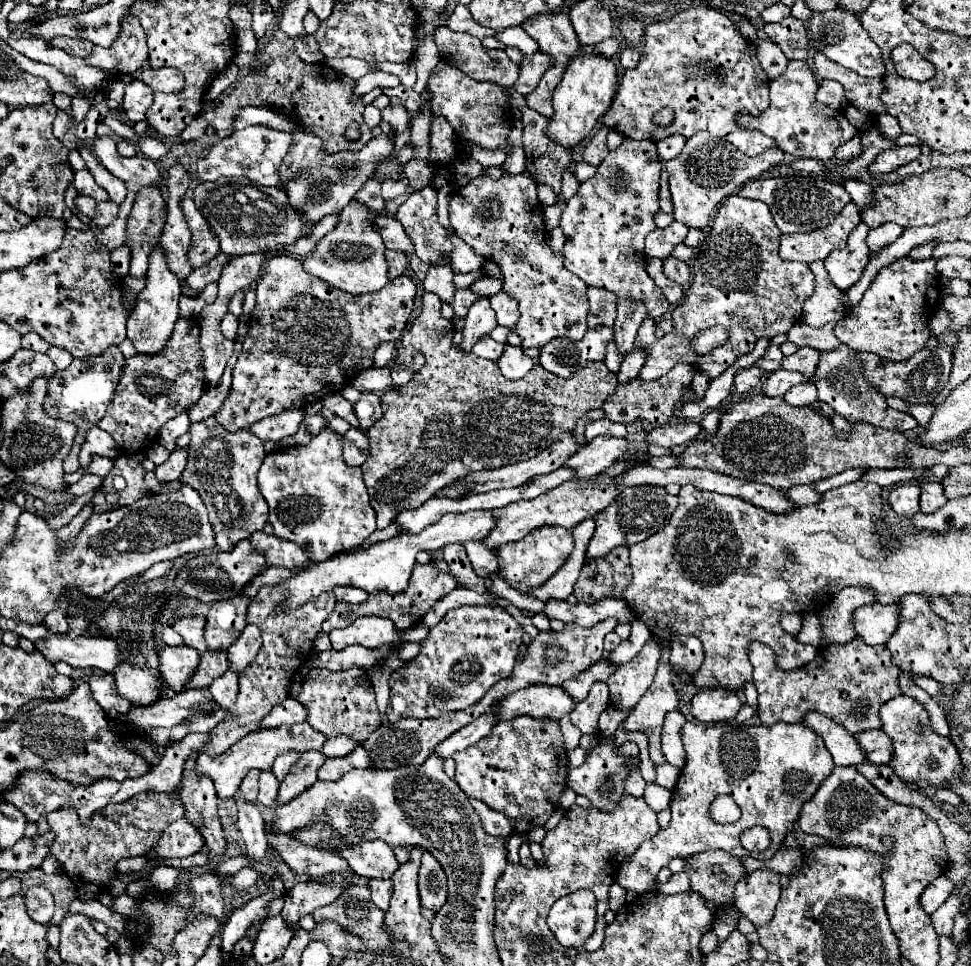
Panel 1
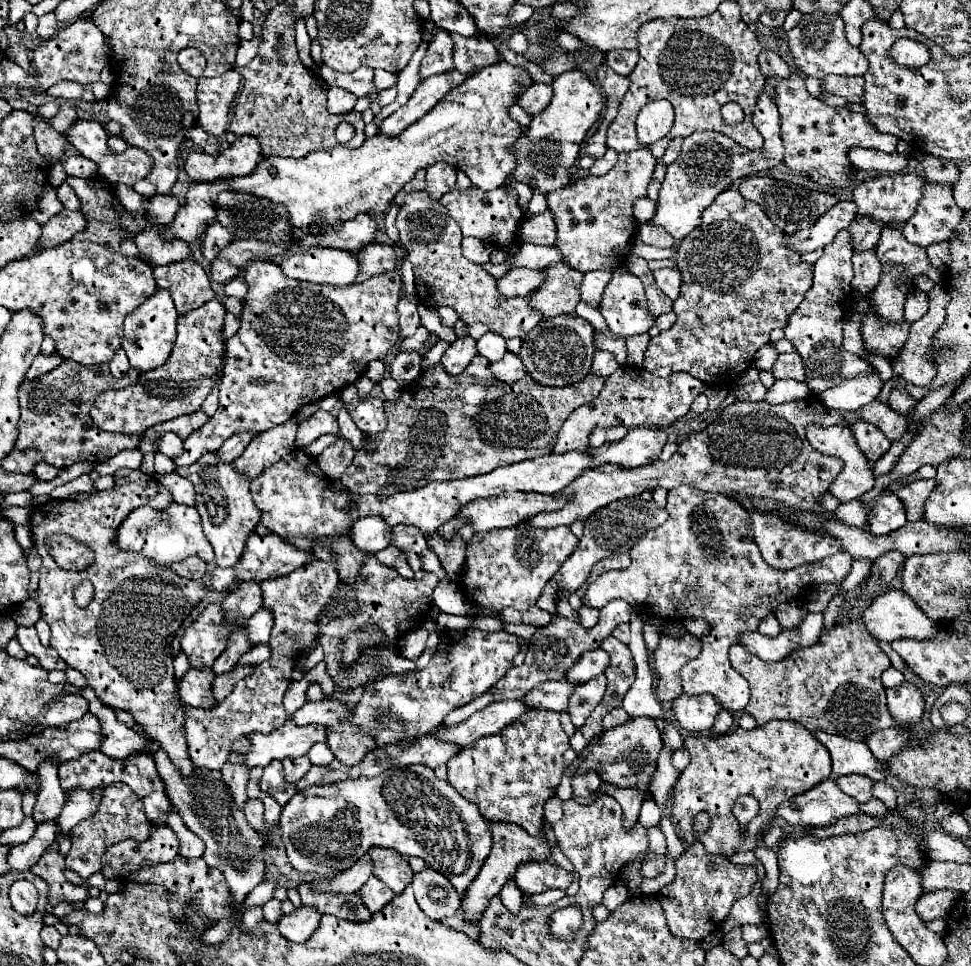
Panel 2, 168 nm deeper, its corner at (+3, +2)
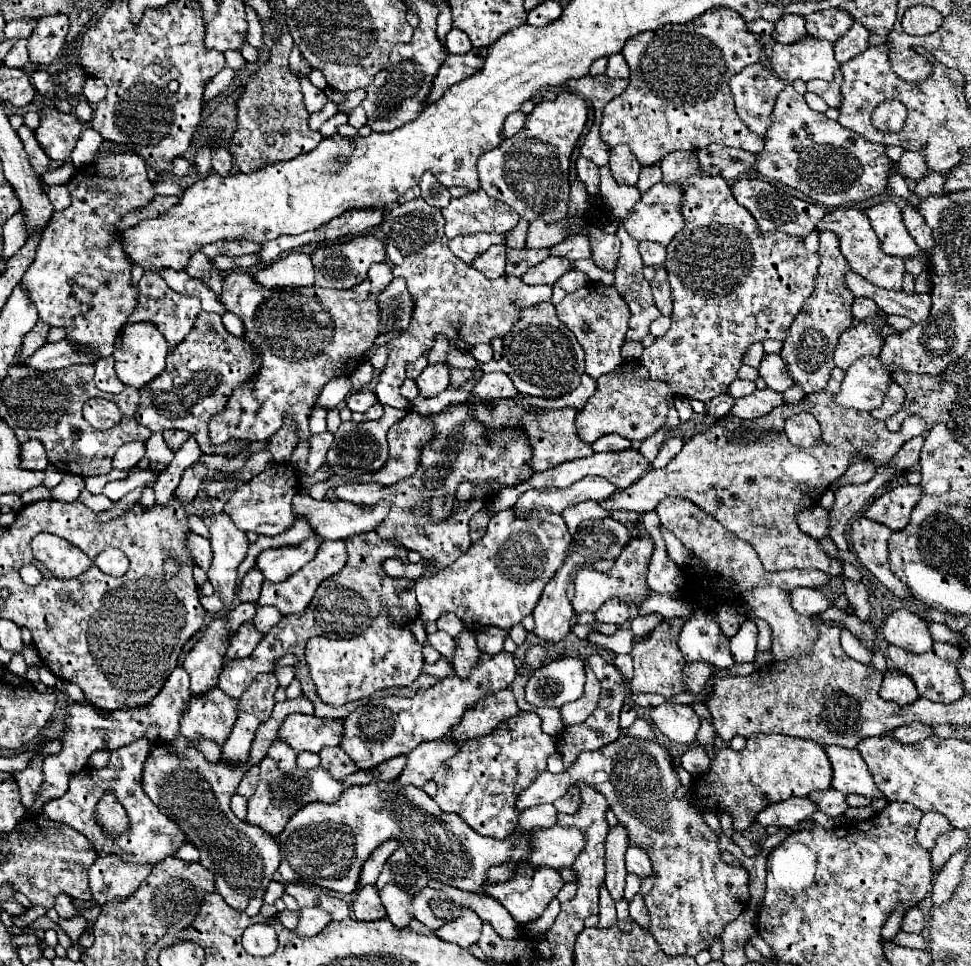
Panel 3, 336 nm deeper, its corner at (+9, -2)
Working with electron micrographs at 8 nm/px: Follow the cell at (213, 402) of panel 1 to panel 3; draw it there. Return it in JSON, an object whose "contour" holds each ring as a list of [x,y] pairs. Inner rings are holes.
{"contour":[[[170,429],[170,431],[164,431],[162,435],[164,435],[166,445],[168,445],[172,451],[178,451],[180,445],[190,439],[190,433],[188,433],[188,431],[174,431],[174,429]]]}

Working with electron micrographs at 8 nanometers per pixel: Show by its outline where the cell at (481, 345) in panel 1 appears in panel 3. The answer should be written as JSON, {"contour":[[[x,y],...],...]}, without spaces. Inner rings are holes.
{"contour":[[[478,345],[478,347],[472,347],[470,353],[480,361],[480,363],[490,363],[492,361],[492,347],[490,345]]]}

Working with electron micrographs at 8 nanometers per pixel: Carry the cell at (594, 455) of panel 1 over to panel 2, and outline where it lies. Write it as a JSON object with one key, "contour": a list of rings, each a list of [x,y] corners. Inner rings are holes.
{"contour":[[[590,449],[584,451],[568,451],[564,455],[544,455],[520,463],[512,463],[506,467],[498,467],[490,473],[476,475],[476,477],[466,477],[466,479],[456,479],[456,481],[432,481],[426,487],[414,489],[414,491],[404,491],[396,493],[392,497],[380,497],[380,495],[356,495],[350,493],[350,497],[356,503],[356,515],[358,517],[368,517],[368,515],[380,515],[384,517],[390,525],[414,525],[422,533],[434,533],[442,523],[450,521],[458,513],[462,505],[468,501],[474,501],[478,497],[498,497],[508,491],[536,491],[544,495],[554,495],[560,493],[564,487],[568,487],[574,479],[578,479],[586,469],[590,469],[592,455]]]}

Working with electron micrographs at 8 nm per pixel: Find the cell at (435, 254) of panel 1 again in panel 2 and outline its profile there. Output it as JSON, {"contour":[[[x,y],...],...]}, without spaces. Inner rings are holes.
{"contour":[[[414,191],[404,197],[396,227],[400,233],[400,241],[410,253],[416,275],[416,293],[424,305],[450,305],[456,309],[462,321],[486,323],[490,331],[502,335],[504,339],[526,337],[528,331],[538,325],[540,313],[530,307],[528,297],[500,297],[496,291],[496,279],[482,271],[480,265],[464,259],[460,251],[462,233],[458,223],[448,215],[446,207],[442,207],[438,201],[432,201],[426,191]]]}

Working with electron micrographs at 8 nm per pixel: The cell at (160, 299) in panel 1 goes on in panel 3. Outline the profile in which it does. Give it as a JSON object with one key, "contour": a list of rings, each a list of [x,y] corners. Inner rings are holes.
{"contour":[[[134,323],[134,325],[124,327],[120,333],[120,339],[116,341],[114,371],[124,385],[134,387],[134,389],[142,389],[146,383],[150,383],[154,377],[158,377],[164,371],[166,355],[168,355],[166,339],[158,331],[158,327],[152,323]]]}

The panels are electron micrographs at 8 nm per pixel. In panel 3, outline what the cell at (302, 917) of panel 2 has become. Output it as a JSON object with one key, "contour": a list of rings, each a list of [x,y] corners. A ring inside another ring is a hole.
{"contour":[[[306,907],[306,909],[300,909],[300,925],[296,929],[298,935],[306,935],[306,937],[312,937],[312,935],[318,935],[318,931],[322,931],[328,923],[330,923],[330,915],[322,909],[316,909],[316,907]]]}

